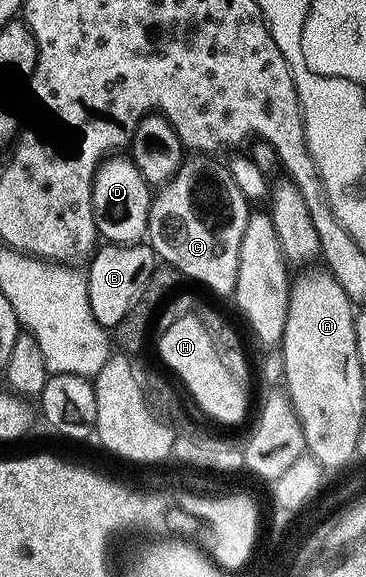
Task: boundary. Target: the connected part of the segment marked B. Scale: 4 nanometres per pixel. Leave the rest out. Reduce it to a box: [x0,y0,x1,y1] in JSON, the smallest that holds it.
[87,243,159,331]

